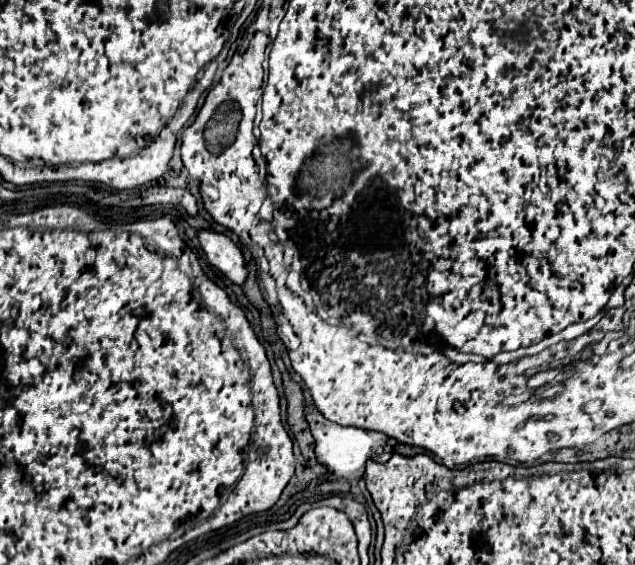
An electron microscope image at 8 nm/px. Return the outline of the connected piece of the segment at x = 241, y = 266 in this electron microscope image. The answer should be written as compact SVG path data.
M201 230L199 232L199 242L209 258L209 262L219 268L233 284L243 286L247 280L247 268L245 268L245 258L243 252L237 248L237 244L217 232L211 230Z

